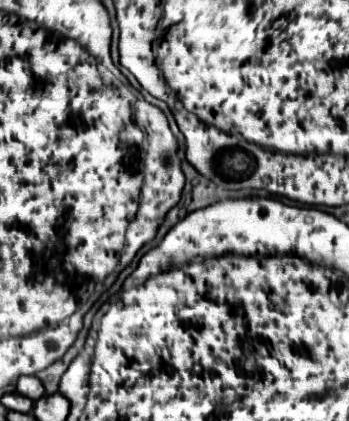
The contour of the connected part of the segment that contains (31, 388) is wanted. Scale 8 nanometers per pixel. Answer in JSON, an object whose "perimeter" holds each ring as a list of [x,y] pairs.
{"perimeter":[[[34,375],[20,377],[18,379],[18,393],[28,397],[28,399],[32,399],[32,401],[36,401],[36,399],[40,399],[44,395],[44,387],[42,387],[42,383]]]}

